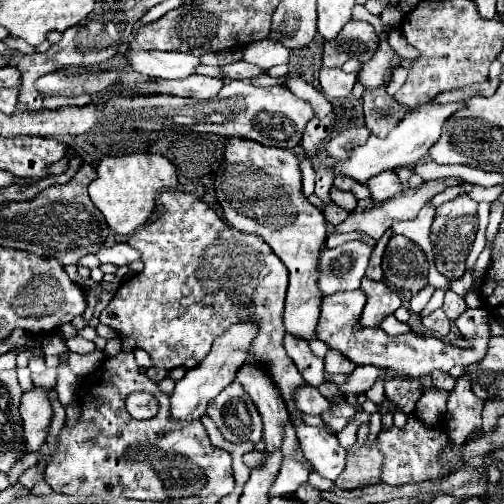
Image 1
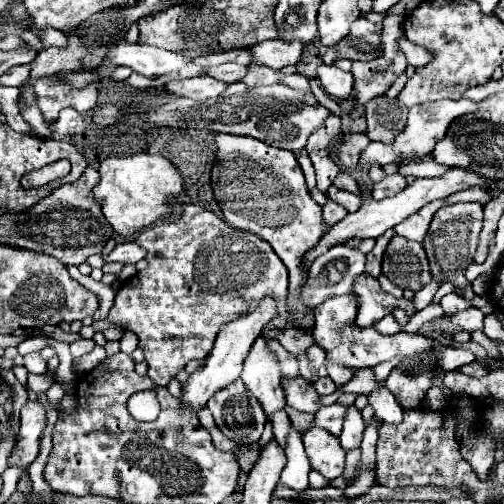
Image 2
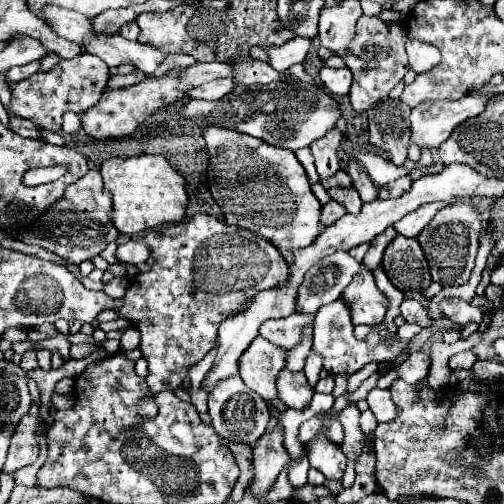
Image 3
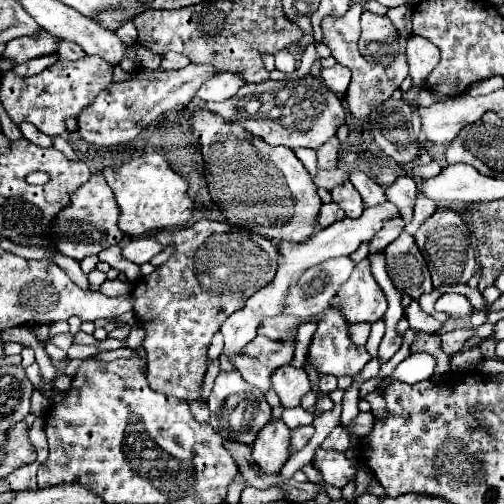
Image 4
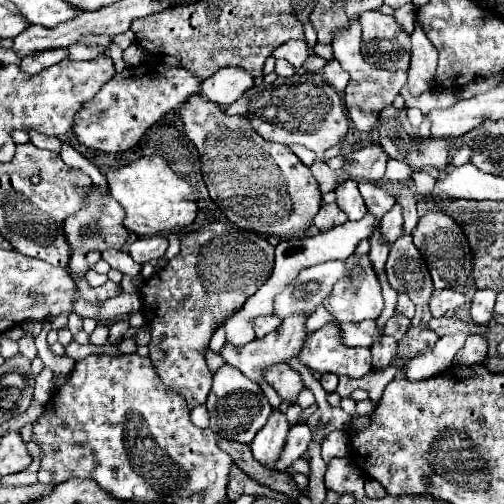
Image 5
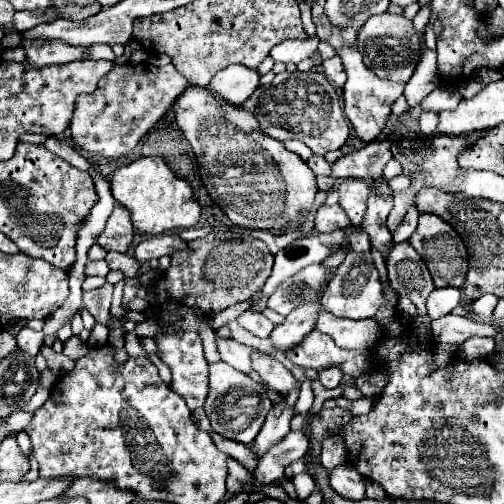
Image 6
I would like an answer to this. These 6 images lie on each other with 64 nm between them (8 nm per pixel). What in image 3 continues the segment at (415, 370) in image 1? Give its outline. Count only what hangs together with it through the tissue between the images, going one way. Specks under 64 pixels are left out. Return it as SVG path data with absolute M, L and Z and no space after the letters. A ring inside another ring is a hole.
M444 298L441 302L441 310L452 322L469 323L472 320L480 322L482 320L482 310L460 300L460 298ZM342 300L326 304L316 314L312 348L332 348L332 374L354 374L356 370L360 370L368 362L388 362L390 358L394 358L402 352L402 342L400 340L394 340L392 348L388 348L384 342L380 342L374 350L370 350L366 340L356 340L354 338L352 330L354 330L354 326L350 322L350 312L348 312L348 306ZM464 351L462 354L456 354L450 358L448 366L451 371L469 370L476 362L477 356L472 351Z

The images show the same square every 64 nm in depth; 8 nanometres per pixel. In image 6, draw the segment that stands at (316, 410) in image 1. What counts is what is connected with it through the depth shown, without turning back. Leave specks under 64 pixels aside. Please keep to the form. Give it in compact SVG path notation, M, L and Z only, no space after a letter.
M256 352L252 354L252 368L260 374L260 378L276 392L280 394L288 394L294 386L298 386L298 380L292 376L292 372L288 368L284 368L278 360Z

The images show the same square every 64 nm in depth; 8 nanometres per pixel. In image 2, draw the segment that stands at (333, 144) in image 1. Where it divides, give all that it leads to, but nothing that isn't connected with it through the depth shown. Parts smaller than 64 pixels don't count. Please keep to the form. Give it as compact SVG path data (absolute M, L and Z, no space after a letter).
M352 134L346 142L342 142L338 146L338 156L340 156L344 168L348 168L348 170L356 168L358 160L360 160L360 154L368 146L368 142L370 140L368 140L366 134Z

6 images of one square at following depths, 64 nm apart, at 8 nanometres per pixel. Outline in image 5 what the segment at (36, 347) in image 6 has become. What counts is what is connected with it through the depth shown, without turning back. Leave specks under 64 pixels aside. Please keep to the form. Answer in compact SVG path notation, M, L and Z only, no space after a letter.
M26 334L24 338L20 338L18 344L20 344L20 354L22 356L26 356L28 360L36 358L36 346L34 346L34 336L32 334Z

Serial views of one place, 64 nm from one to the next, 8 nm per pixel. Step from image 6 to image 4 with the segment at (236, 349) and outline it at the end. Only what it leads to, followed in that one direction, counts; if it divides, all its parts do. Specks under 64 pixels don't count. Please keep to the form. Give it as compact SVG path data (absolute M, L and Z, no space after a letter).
M296 332L290 342L272 340L268 336L256 336L244 350L230 356L230 362L238 368L238 372L248 384L258 386L262 392L266 392L270 388L270 376L274 368L292 362L294 344Z

